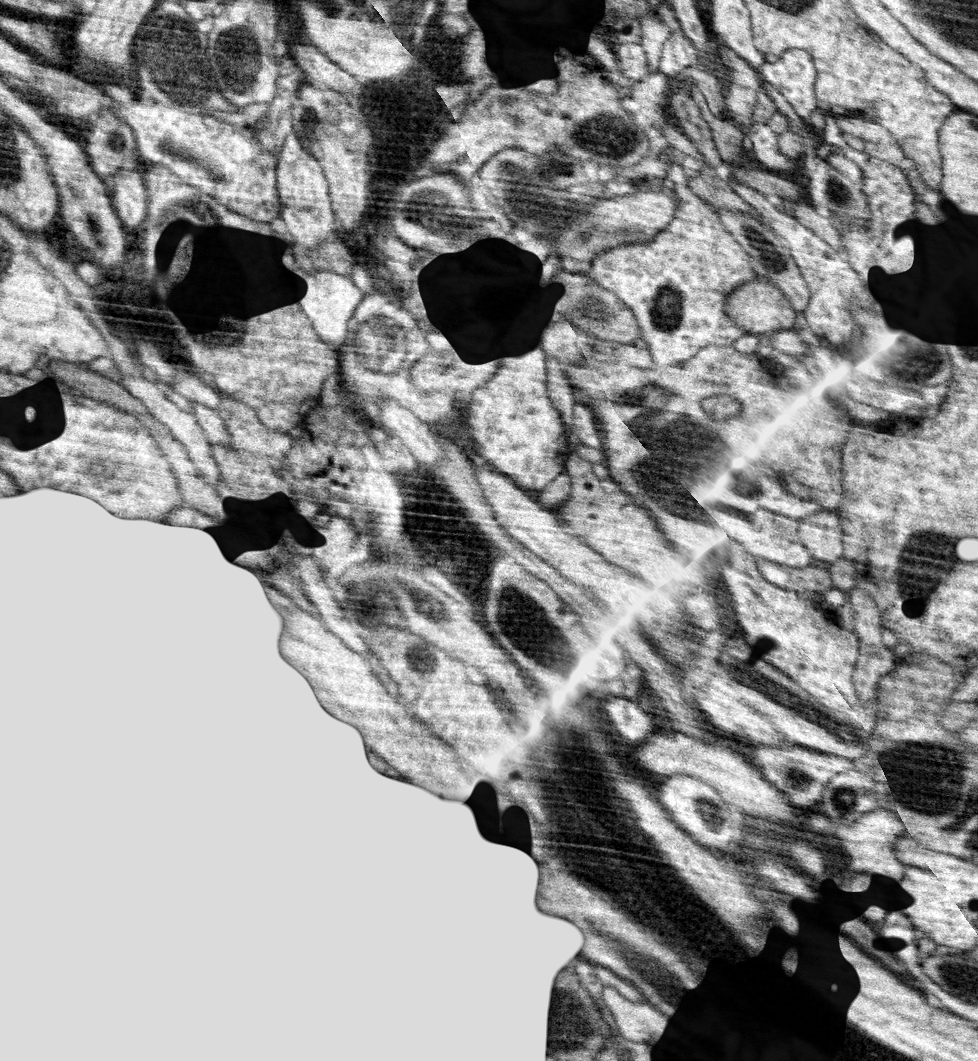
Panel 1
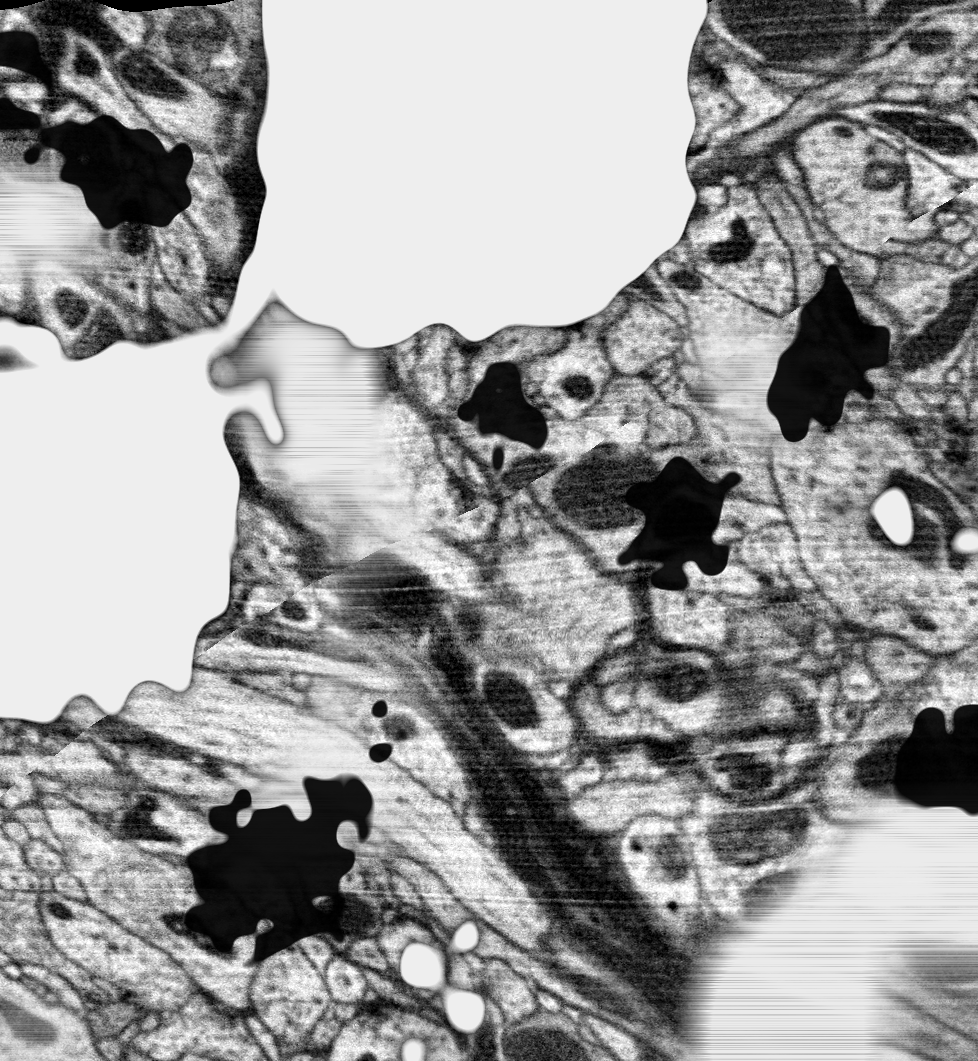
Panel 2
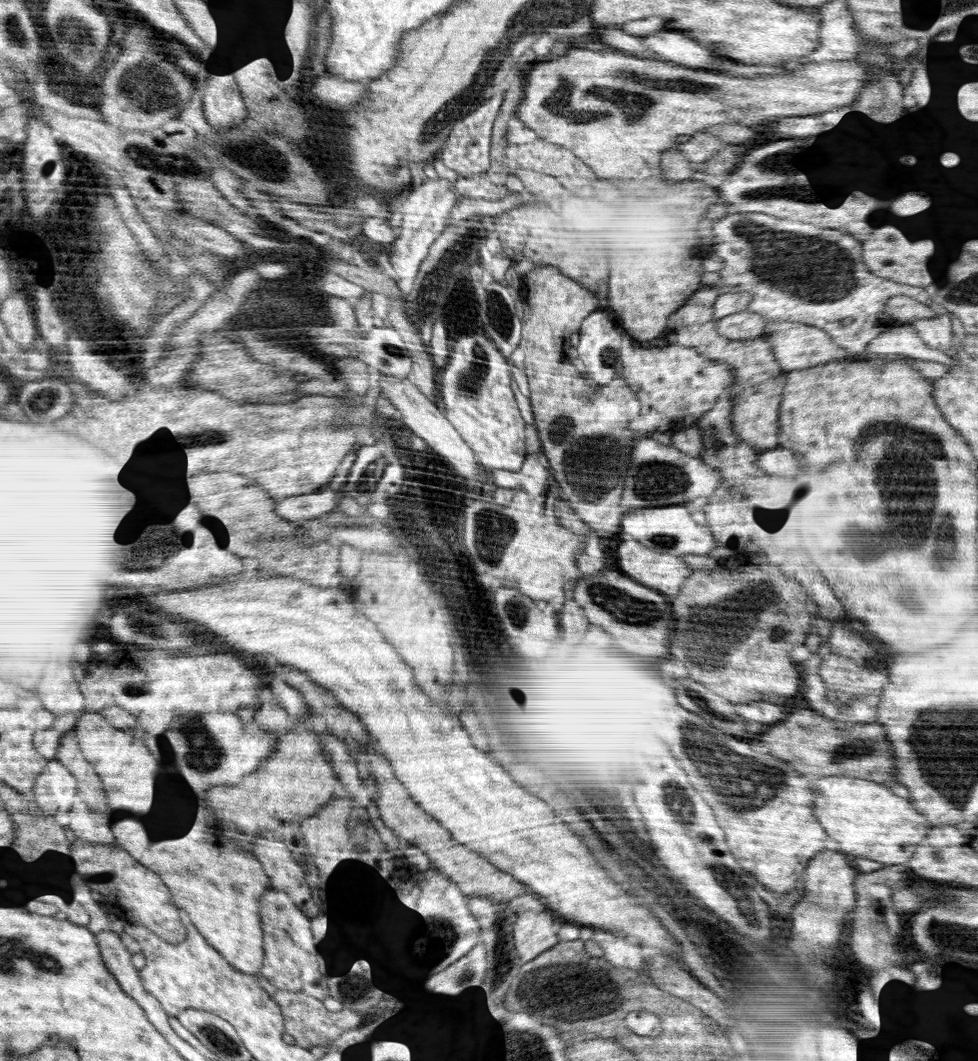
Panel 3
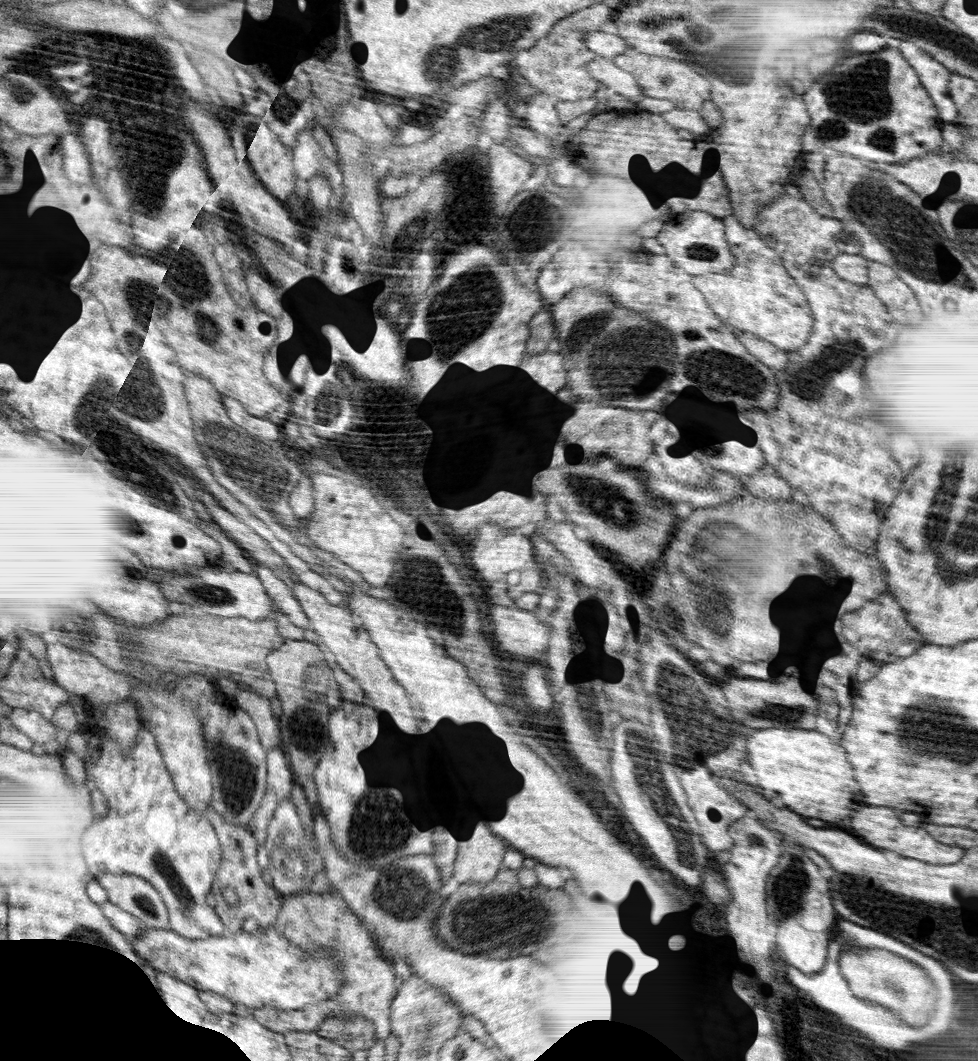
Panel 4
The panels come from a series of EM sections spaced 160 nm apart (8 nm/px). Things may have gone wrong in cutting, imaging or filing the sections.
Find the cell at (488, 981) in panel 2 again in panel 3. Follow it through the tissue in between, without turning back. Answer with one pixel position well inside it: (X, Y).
(535, 934)

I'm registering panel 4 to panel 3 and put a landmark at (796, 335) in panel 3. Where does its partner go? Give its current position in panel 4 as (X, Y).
(901, 298)

